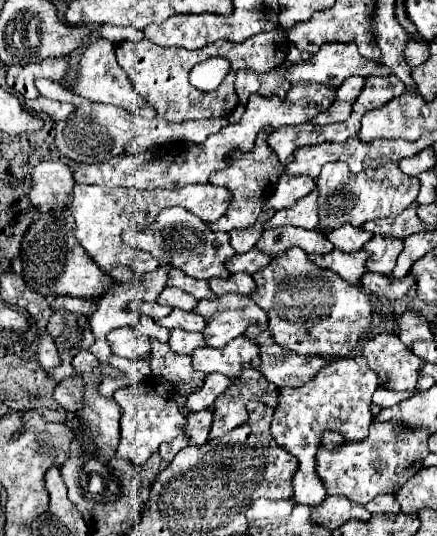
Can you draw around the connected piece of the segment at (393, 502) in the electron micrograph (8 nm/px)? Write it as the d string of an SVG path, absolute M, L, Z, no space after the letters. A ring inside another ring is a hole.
M384 494L377 496L377 500L371 500L367 506L365 506L371 514L373 513L387 513L397 514L401 512L399 503L395 496L392 494Z

